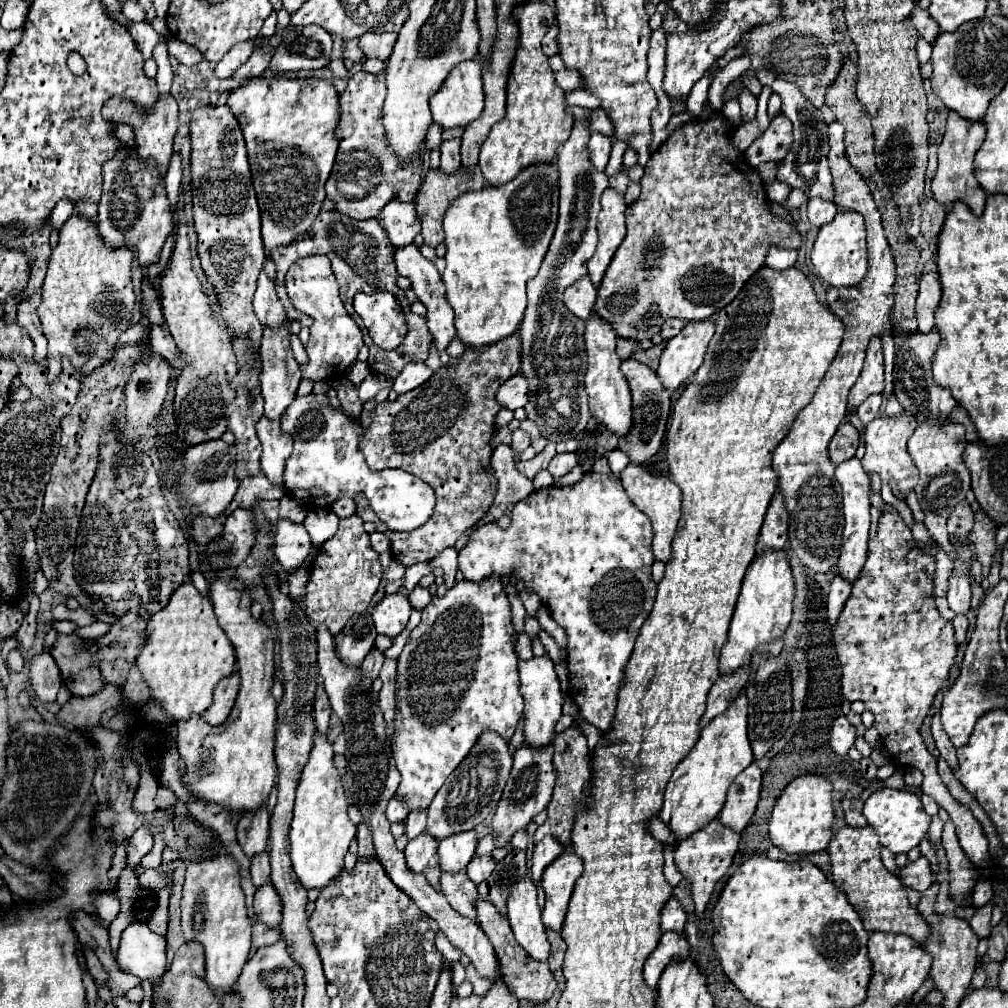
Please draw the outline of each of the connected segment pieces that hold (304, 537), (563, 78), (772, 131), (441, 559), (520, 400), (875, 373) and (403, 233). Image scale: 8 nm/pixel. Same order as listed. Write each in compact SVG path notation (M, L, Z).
M279 518L273 550L275 550L279 564L285 570L303 566L303 562L307 560L307 556L311 552L311 538L309 538L305 526Z
M551 56L549 64L553 68L555 80L557 84L565 90L565 92L573 92L573 90L581 90L583 88L583 80L579 78L579 74L569 74L569 70L565 68L561 56Z
M779 114L773 118L767 132L744 152L744 156L754 168L763 162L777 162L787 155L792 142L791 122L785 114Z
M449 548L449 550L443 550L437 558L433 558L429 562L433 568L443 568L445 570L445 586L451 588L455 584L455 572L457 572L457 550L455 548Z
M517 374L515 378L509 378L497 392L497 402L503 408L517 410L527 404L527 380L523 374Z
M871 338L867 346L867 356L863 370L855 382L855 386L849 392L849 406L857 408L867 396L881 394L885 388L883 380L883 348L879 338Z
M397 198L383 208L383 212L379 214L379 222L385 226L389 240L395 248L411 244L421 232L415 206L409 202L399 202Z

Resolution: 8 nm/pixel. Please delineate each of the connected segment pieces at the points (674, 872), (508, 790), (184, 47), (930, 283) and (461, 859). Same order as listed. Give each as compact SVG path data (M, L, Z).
M665 846L665 878L671 886L677 886L681 882L681 874L673 862L673 848L671 846Z
M523 744L513 754L513 770L503 788L503 798L497 806L497 812L493 818L493 828L491 828L497 834L497 848L505 846L517 830L525 828L531 822L533 814L547 808L551 794L553 794L555 780L557 780L557 774L553 768L553 752L555 752L553 744L547 746L547 750L531 750L527 744Z
M177 38L169 40L169 54L175 56L181 64L187 64L187 66L195 66L195 64L203 62L203 54L199 54L199 50L195 46L181 42Z
M929 260L921 272L919 280L919 294L917 294L917 322L919 322L919 332L931 332L933 324L933 314L935 308L939 306L941 300L941 282L939 282L939 272L935 260Z
M477 832L453 834L451 838L443 838L439 842L439 862L443 872L459 872L473 858L477 848Z

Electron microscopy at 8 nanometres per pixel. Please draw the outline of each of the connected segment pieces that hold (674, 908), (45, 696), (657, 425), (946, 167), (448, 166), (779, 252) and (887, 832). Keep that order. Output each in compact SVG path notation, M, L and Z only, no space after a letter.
M671 898L661 912L661 930L663 932L669 932L669 930L683 932L685 922L687 922L687 914L685 914L683 906L679 904L677 898Z
M39 652L31 658L29 666L29 682L35 692L35 696L41 702L55 702L57 692L61 688L61 674L55 666L55 660L49 652Z
M629 358L621 364L621 372L629 382L629 390L631 390L631 400L633 400L633 426L631 426L631 434L627 434L627 438L619 440L619 450L623 450L631 462L635 464L643 464L645 460L649 460L651 456L657 454L657 450L661 448L665 430L667 430L667 420L671 414L671 396L667 390L663 390L663 384L659 382L657 374Z
M949 112L947 132L945 132L943 142L939 146L937 174L931 180L931 192L939 204L951 206L953 202L963 202L969 206L969 210L975 216L983 214L987 194L983 192L983 188L979 186L979 182L973 176L973 158L975 158L979 146L983 144L983 138L985 138L985 124L983 122L969 122L963 116L959 116L957 112Z
M461 138L445 140L441 144L441 170L447 174L453 174L461 166Z
M777 246L769 248L767 266L773 268L773 270L787 270L787 268L791 268L795 264L795 260L797 260L795 250L783 250L783 248L777 248Z
M881 788L881 790L873 792L865 800L863 814L865 814L869 826L873 826L873 830L877 832L881 846L889 848L893 854L901 854L901 852L907 854L911 848L919 846L931 824L931 816L923 810L919 796L915 796L913 792L895 790L895 788Z

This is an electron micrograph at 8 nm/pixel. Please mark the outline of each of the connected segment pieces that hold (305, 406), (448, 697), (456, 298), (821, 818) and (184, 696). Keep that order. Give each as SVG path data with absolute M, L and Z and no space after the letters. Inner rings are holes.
M325 394L297 396L281 416L281 428L295 440L283 474L285 490L291 496L309 506L331 506L337 498L353 498L355 494L365 492L369 480L373 478L373 470L369 470L359 450L363 428L341 410L331 408Z
M491 576L483 582L459 580L443 598L433 598L423 610L421 624L411 632L397 666L397 712L393 756L401 772L397 794L405 798L409 810L427 808L447 776L469 754L479 734L487 728L511 740L521 716L523 696L519 694L517 656L513 646L515 628L511 608L503 590L503 580Z
M555 162L527 166L503 186L465 192L443 218L447 268L443 282L455 310L457 336L465 346L487 346L511 336L525 314L527 280L535 278L555 232L559 212L559 172Z
M805 774L795 778L779 796L773 816L769 820L769 836L773 846L787 854L813 854L823 852L833 836L833 786L829 780L817 774Z
M187 578L169 598L169 604L151 616L147 624L147 644L143 646L137 668L151 688L151 698L161 702L175 720L203 714L213 700L215 684L235 668L235 650L213 614L213 604L201 596Z

